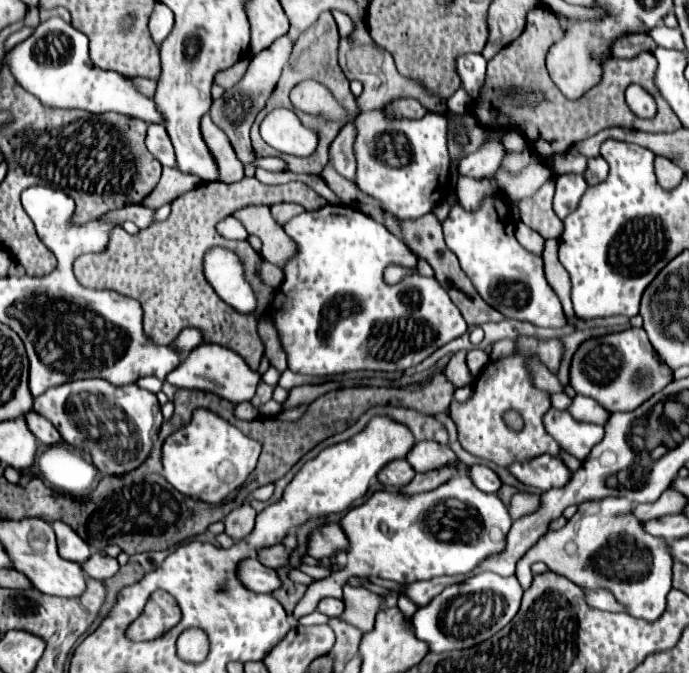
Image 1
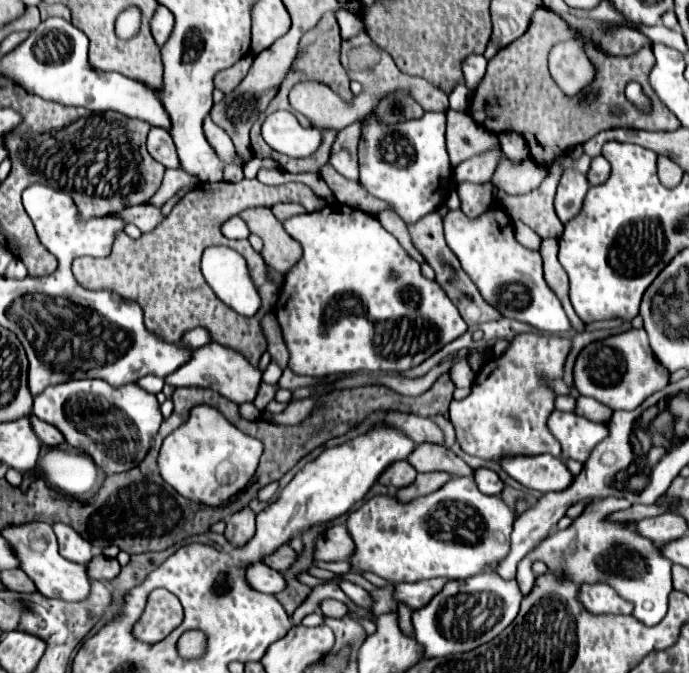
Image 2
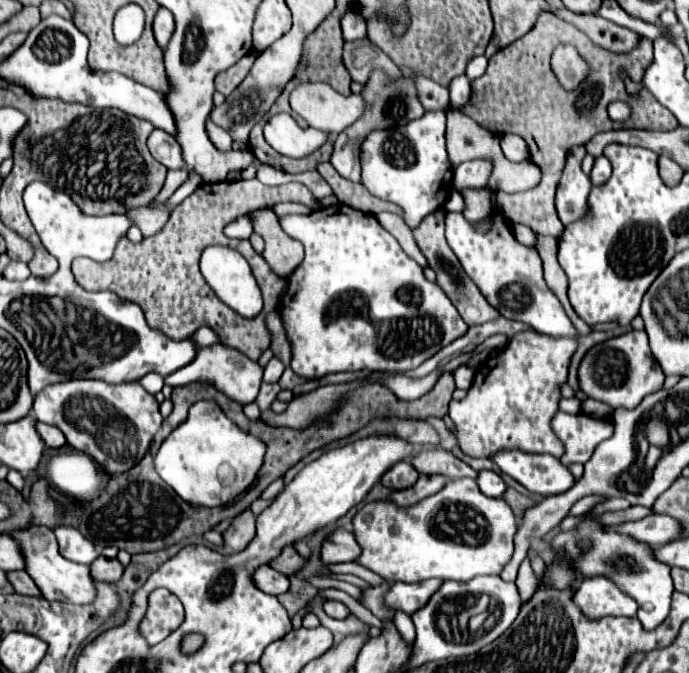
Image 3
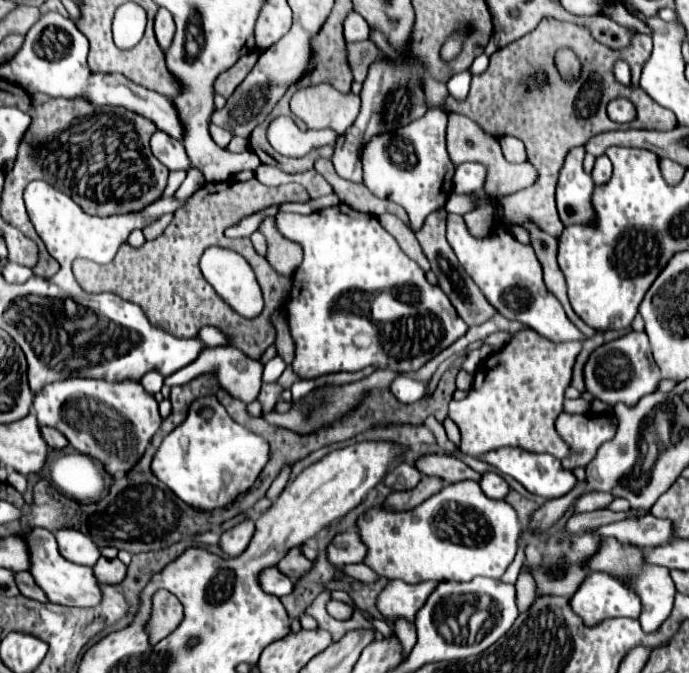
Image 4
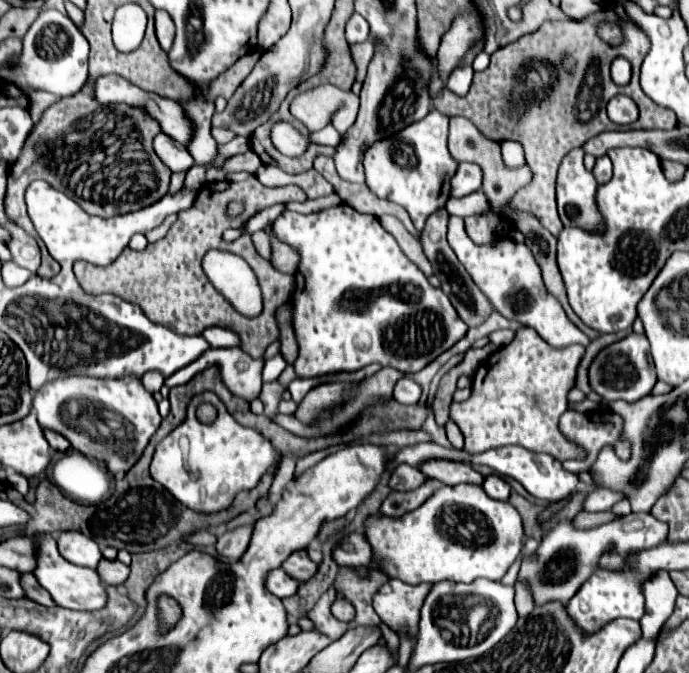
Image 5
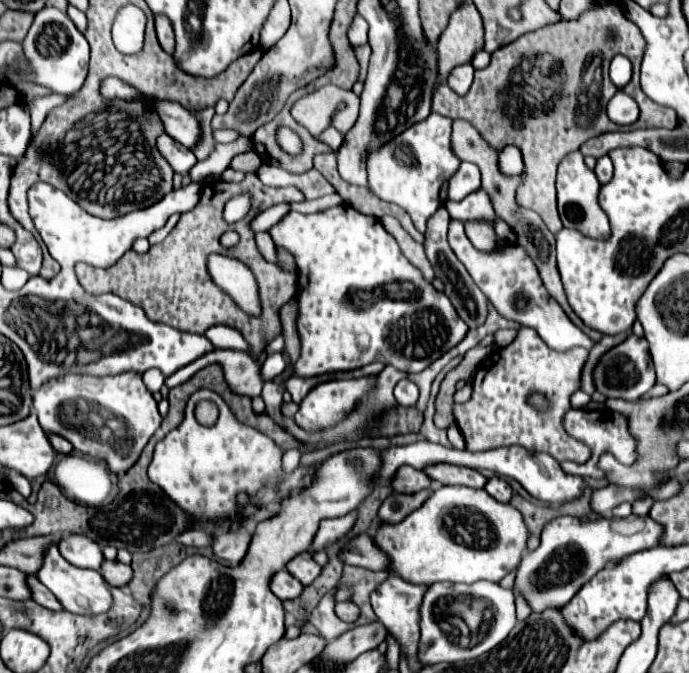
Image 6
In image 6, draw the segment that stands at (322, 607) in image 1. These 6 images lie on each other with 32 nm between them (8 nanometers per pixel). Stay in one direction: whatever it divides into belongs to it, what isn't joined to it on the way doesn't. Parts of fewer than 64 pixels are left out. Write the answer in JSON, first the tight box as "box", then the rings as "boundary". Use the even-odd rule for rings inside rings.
{"box":[334,602,360,622],"boundary":[[[336,602],[336,606],[334,606],[334,612],[336,612],[336,616],[340,618],[340,620],[344,620],[344,622],[356,622],[356,618],[358,618],[358,614],[360,614],[360,610],[358,610],[358,606],[354,604],[354,602]]]}

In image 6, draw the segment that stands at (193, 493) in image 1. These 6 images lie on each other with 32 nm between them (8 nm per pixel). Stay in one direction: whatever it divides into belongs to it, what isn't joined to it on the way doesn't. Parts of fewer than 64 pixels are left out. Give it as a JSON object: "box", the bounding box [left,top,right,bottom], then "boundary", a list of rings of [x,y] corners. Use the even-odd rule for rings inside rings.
{"box":[148,390,314,522],"boundary":[[[198,390],[188,400],[184,422],[156,444],[148,476],[182,510],[206,522],[206,518],[234,516],[238,492],[248,492],[252,496],[252,504],[260,508],[264,504],[278,502],[276,494],[284,498],[290,490],[300,488],[314,478],[314,468],[296,468],[290,476],[284,476],[282,454],[284,450],[268,436],[246,424],[240,424],[216,392]],[[200,400],[210,400],[218,406],[220,416],[214,426],[202,426],[194,418],[194,408]],[[280,478],[282,482],[278,484]]]}

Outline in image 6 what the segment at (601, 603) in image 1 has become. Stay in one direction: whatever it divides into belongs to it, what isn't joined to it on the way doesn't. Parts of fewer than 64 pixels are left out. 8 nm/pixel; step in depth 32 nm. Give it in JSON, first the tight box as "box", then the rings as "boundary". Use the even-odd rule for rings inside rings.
{"box":[562,546,668,640],"boundary":[[[664,546],[634,552],[620,564],[600,570],[600,574],[592,578],[592,582],[586,582],[580,588],[580,594],[576,594],[572,602],[568,602],[568,606],[562,608],[562,614],[566,622],[572,626],[572,630],[584,640],[600,636],[618,618],[630,618],[640,622],[646,614],[648,586],[660,580],[662,574],[668,574],[668,562],[664,562]]]}

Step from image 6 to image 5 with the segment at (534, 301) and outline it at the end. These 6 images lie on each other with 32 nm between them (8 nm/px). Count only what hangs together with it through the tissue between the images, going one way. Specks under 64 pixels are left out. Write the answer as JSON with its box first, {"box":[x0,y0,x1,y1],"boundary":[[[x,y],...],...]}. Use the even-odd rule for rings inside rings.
{"box":[448,216,590,348],"boundary":[[[450,216],[448,222],[448,242],[452,250],[456,252],[458,260],[464,264],[466,272],[472,276],[474,284],[484,292],[484,296],[490,300],[490,304],[508,320],[516,320],[528,328],[534,328],[548,344],[562,348],[568,344],[582,344],[586,346],[590,338],[580,332],[568,318],[560,302],[548,294],[540,266],[536,266],[536,260],[532,258],[532,252],[528,246],[500,234],[496,236],[496,242],[490,242],[488,246],[476,246],[472,238],[468,238],[464,230],[464,220]]]}

